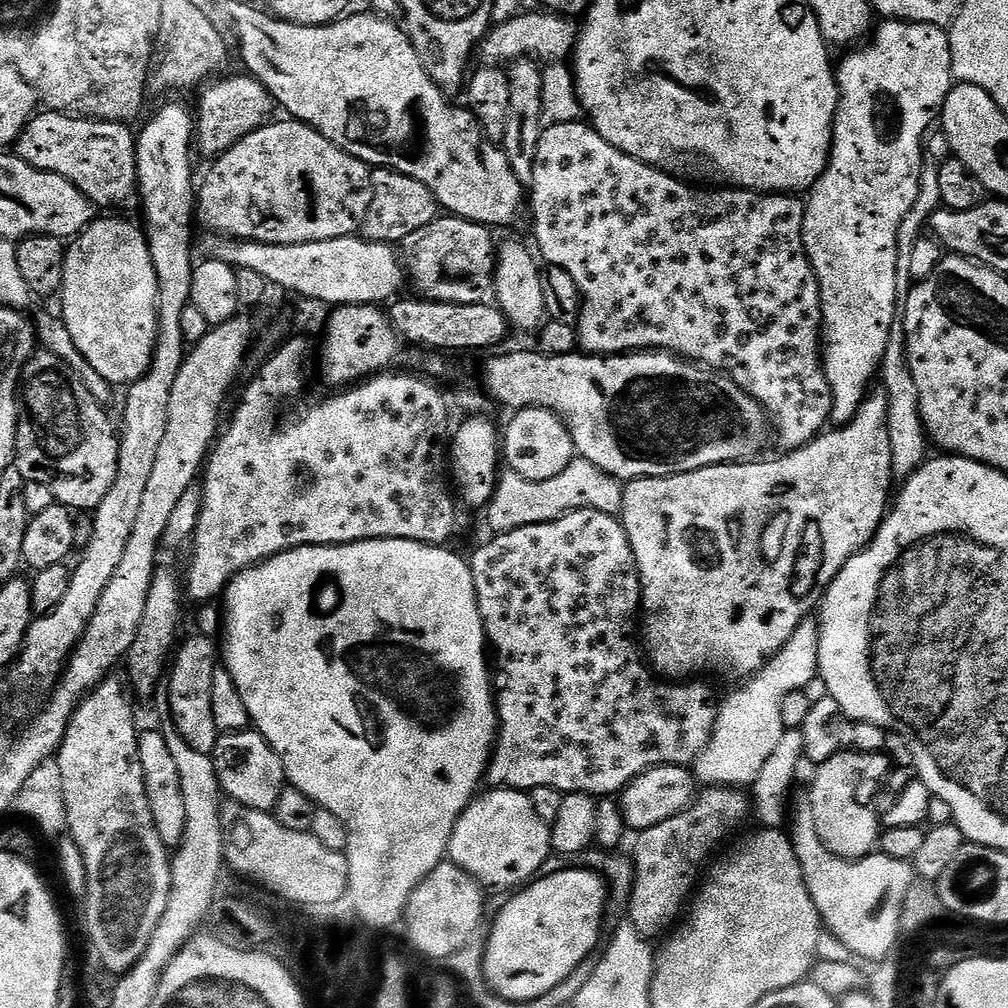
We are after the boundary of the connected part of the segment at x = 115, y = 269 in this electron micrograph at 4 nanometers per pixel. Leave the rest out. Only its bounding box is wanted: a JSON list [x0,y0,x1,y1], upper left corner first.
[62,218,158,386]

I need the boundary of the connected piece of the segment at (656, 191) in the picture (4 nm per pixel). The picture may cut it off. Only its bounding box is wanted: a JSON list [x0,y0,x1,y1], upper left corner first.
[530,122,832,450]

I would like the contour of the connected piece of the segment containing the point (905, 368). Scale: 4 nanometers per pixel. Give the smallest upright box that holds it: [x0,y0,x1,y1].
[879,322,930,478]

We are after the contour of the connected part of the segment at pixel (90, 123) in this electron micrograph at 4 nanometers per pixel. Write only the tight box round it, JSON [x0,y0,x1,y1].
[14,110,138,209]

